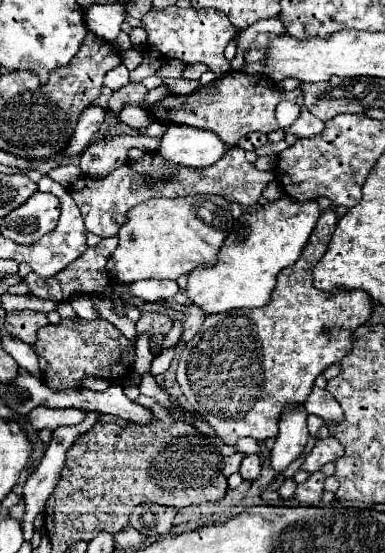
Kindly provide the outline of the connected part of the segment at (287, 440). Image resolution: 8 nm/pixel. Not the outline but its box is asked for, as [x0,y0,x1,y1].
[272,404,308,472]

